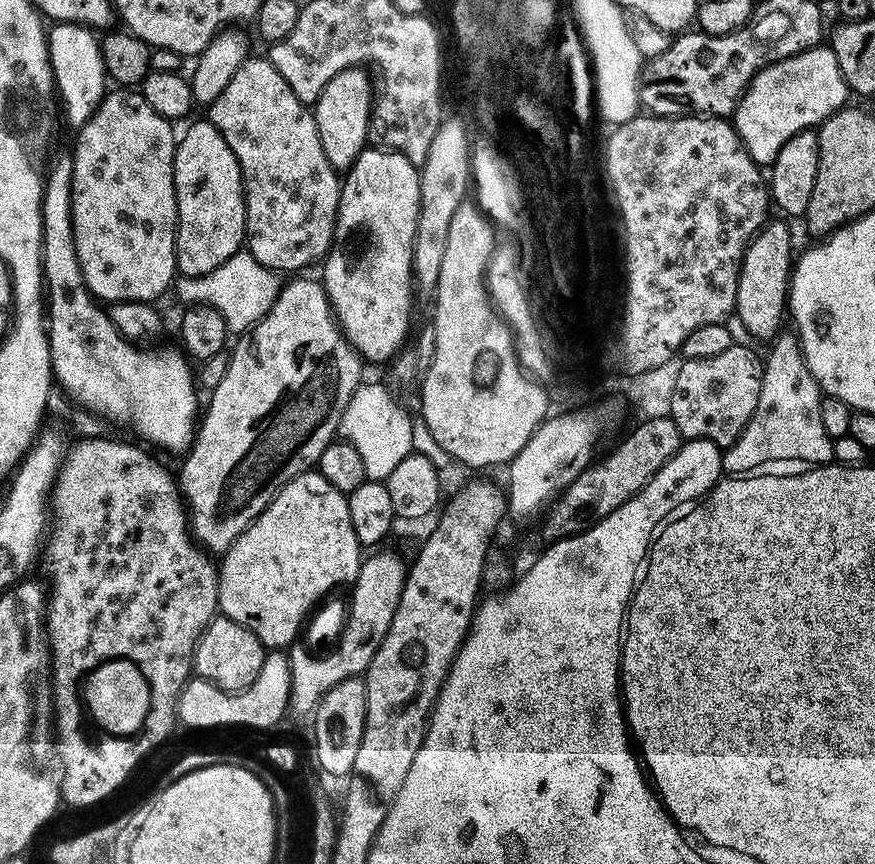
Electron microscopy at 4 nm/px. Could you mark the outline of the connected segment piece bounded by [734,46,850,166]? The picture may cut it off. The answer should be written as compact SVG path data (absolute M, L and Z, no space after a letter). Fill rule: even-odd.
M831 47L807 48L790 58L765 64L762 71L749 82L744 97L736 105L734 127L740 133L744 149L752 161L761 166L770 166L778 150L786 146L791 136L823 124L849 103L848 96L848 83Z

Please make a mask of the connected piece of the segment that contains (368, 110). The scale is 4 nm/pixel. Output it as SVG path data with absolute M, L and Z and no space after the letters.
M354 67L334 74L334 78L330 78L330 82L326 82L326 86L321 90L320 97L317 98L314 105L322 150L326 150L326 158L337 170L351 168L358 153L364 151L370 140L374 88L372 90L367 78L360 72L363 71L359 67Z

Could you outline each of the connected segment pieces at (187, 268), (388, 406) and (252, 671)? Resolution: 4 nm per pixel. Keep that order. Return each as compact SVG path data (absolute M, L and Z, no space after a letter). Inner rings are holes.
M201 118L197 124L190 125L185 132L182 132L176 145L176 155L180 158L188 156L189 162L192 163L192 168L186 169L185 172L182 172L182 170L176 172L176 211L178 213L178 223L176 226L176 270L181 277L205 276L214 270L218 270L218 266L222 266L222 262L226 262L226 258L230 258L235 252L239 252L245 247L244 185L240 175L240 164L236 161L236 155L230 150L228 143L222 138L222 134L213 126L212 121L207 118Z
M364 382L356 389L340 419L339 435L358 450L365 467L365 477L369 481L384 482L390 472L414 452L412 424L408 416L400 409L399 402L380 384Z
M220 614L204 627L204 633L192 653L192 666L199 679L215 684L223 692L244 692L254 678L258 678L265 655L265 646L254 633L229 616Z

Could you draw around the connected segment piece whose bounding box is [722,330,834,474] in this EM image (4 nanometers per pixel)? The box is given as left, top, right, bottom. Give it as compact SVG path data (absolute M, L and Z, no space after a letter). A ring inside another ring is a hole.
M784 330L771 341L768 360L763 361L764 377L758 394L758 406L750 422L740 431L740 437L722 452L722 468L725 473L736 474L742 468L752 468L756 460L768 460L770 456L804 456L804 460L816 460L820 464L833 463L834 441L822 426L820 383L806 366L804 351L795 331Z

